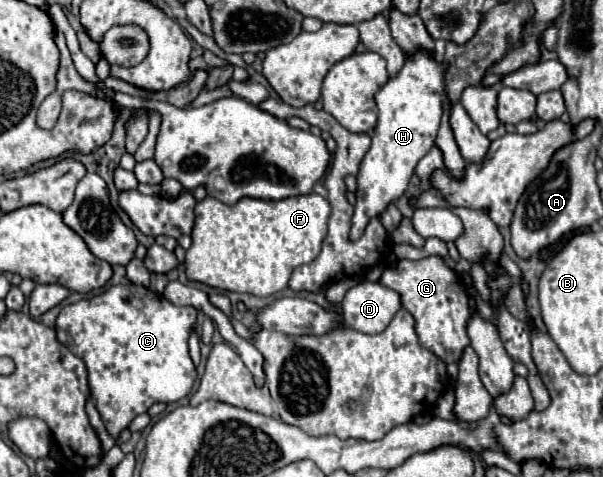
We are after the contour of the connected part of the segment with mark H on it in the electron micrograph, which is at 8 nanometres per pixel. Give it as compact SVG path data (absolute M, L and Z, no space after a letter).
M416 53L414 57L408 57L402 71L376 93L378 123L374 127L372 145L356 175L358 189L350 229L352 241L362 237L370 219L380 217L390 203L406 193L416 163L434 147L442 117L442 101L446 97L444 69L446 67L428 53Z

